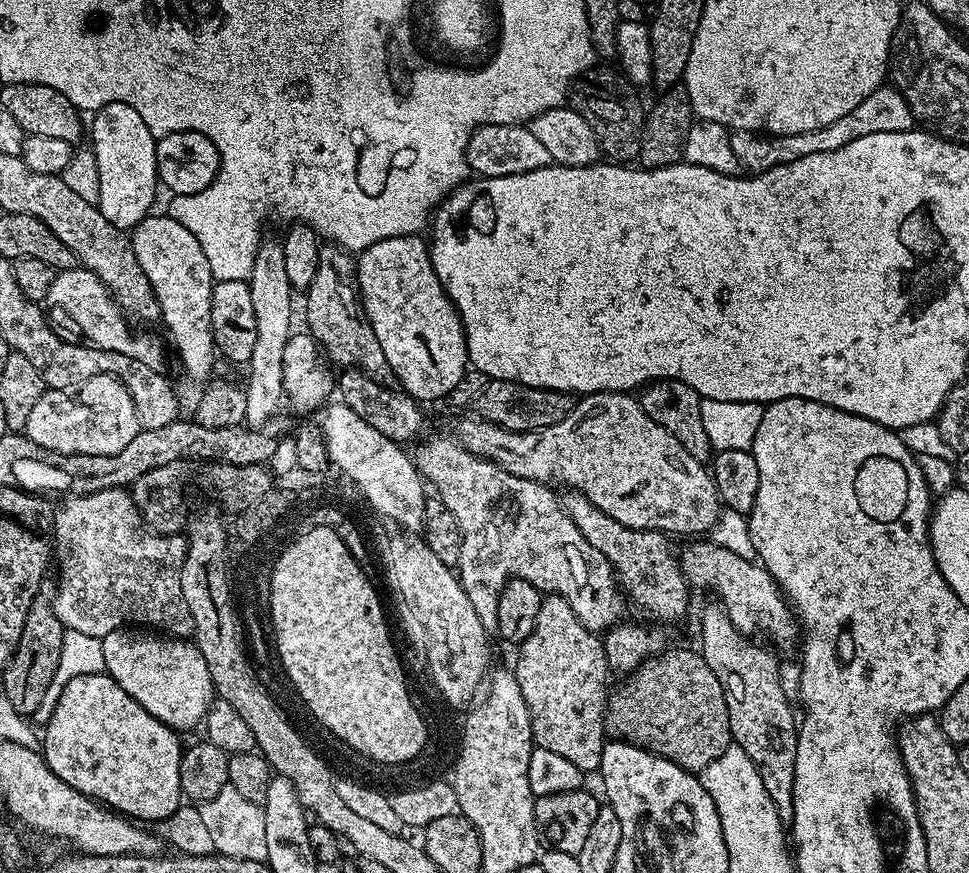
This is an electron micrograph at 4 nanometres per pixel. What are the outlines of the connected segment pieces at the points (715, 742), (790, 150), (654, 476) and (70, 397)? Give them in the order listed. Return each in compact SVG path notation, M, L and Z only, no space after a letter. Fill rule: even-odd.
M672 648L645 660L635 672L631 673L620 685L611 689L608 706L604 710L604 731L609 737L626 740L653 752L655 756L666 758L687 772L701 773L714 758L718 758L733 743L730 730L730 714L726 698L714 670L706 666L699 651L688 648Z
M881 86L870 94L850 114L838 118L838 122L830 122L830 126L822 126L818 130L810 130L802 134L786 134L785 136L761 135L759 132L733 131L730 136L731 149L734 150L741 169L755 174L765 172L774 166L782 166L790 162L798 162L798 158L806 158L806 154L818 154L826 150L838 150L838 146L846 146L846 142L854 142L854 138L862 138L866 134L882 134L883 132L907 132L910 128L910 113L904 95L891 86Z
M594 392L581 400L584 401L581 404L579 401L570 415L562 418L562 422L554 422L554 426L546 426L537 432L511 432L488 420L471 418L457 426L454 436L462 447L470 450L470 454L494 462L518 478L537 480L549 486L568 484L564 486L590 498L598 510L610 514L610 518L614 518L614 522L622 522L622 526L651 528L665 534L711 533L722 511L711 471L701 461L690 458L678 438L662 430L654 418L645 414L635 395L627 392Z
M99 376L72 391L50 388L38 398L23 433L31 442L64 455L112 455L133 441L141 430L130 394L117 376Z

